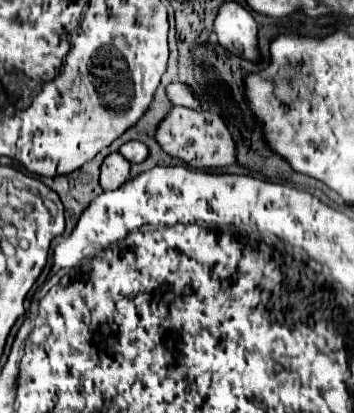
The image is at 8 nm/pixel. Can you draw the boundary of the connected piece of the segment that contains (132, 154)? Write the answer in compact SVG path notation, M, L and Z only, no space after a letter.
M127 141L121 145L119 153L129 161L129 163L141 163L147 157L147 147L139 141Z

